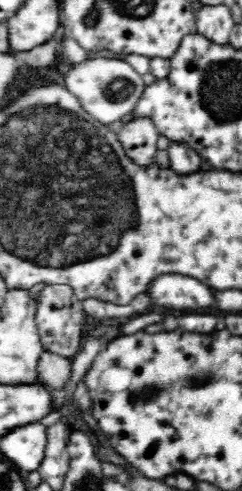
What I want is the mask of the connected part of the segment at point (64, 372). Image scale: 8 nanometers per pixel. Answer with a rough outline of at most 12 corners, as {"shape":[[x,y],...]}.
{"shape":[[42,350],[41,382],[62,390],[70,382],[72,358]]}

